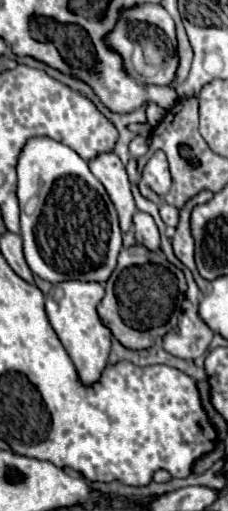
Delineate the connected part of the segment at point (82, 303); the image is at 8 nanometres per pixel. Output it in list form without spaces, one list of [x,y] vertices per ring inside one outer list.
[[[70,281],[68,295],[66,295],[66,287],[62,287],[62,291],[60,291],[58,285],[52,285],[52,289],[46,297],[46,313],[48,313],[50,325],[54,327],[58,339],[62,341],[72,363],[76,365],[80,381],[86,385],[92,385],[98,381],[102,369],[106,367],[108,353],[110,353],[112,333],[100,321],[100,317],[96,313],[96,307],[102,301],[102,297],[104,297],[104,287],[98,283],[92,283],[92,281]]]

